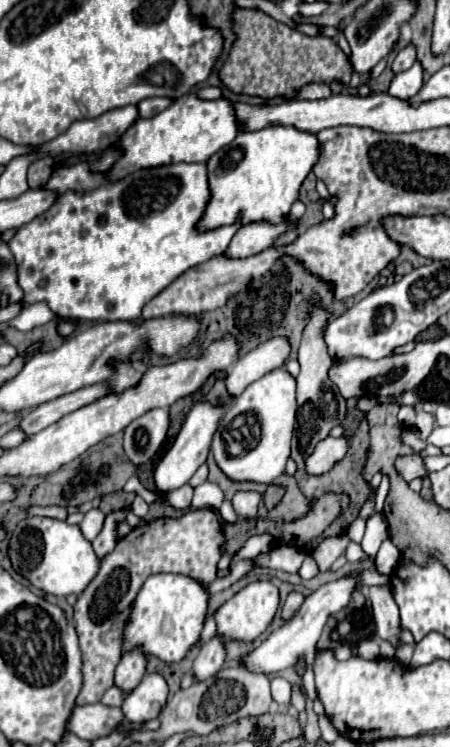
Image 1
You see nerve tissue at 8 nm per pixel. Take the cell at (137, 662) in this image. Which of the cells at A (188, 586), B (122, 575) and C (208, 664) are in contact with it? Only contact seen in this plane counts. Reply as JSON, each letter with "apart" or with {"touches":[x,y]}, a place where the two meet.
{"A":{"touches":[138,650]},"B":{"touches":[115,668]},"C":"apart"}

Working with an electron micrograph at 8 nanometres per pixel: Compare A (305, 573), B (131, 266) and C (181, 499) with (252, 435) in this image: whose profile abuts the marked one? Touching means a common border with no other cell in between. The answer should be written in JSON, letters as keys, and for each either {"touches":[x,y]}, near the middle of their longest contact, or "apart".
{"A":"apart","B":"apart","C":"apart"}

